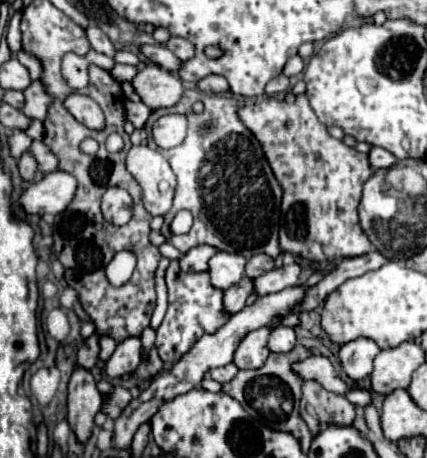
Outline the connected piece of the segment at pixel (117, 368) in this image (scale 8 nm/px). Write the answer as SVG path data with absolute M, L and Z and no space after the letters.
M125 338L117 344L113 356L105 364L105 372L109 378L119 378L125 374L133 374L139 364L143 362L141 354L141 340L139 338Z

